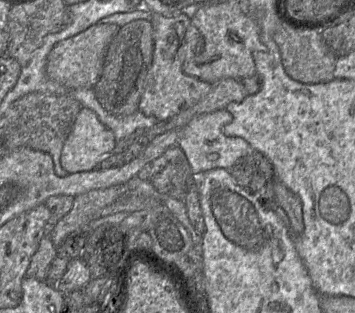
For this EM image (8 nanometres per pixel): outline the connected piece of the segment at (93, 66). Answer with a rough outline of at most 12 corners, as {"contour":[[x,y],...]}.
{"contour":[[95,24],[58,42],[47,76],[93,89],[119,29]]}

